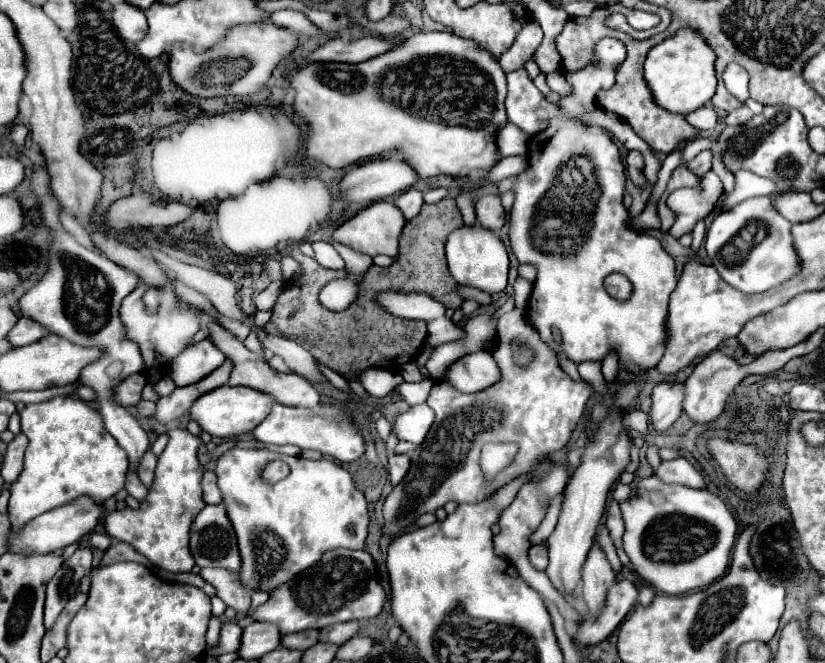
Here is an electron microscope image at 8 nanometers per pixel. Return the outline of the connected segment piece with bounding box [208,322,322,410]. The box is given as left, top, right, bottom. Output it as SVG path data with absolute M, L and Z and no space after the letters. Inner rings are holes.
M210 322L208 324L210 328L210 338L216 342L216 346L226 354L226 358L232 360L234 368L232 368L232 374L230 374L230 380L228 384L230 386L248 386L248 388L254 388L258 392L266 392L268 396L272 396L278 404L284 404L284 406L294 406L294 408L310 408L310 410L318 410L320 408L320 402L322 402L322 396L320 392L308 384L304 378L296 376L296 374L286 374L286 372L276 372L268 366L268 362L264 360L262 354L254 354L250 352L238 338L234 338L232 334L228 334L222 326L218 326L216 322Z

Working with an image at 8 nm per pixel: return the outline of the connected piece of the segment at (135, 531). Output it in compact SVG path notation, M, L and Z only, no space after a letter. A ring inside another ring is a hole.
M170 430L168 444L158 456L154 470L154 482L148 488L138 508L118 508L104 516L104 528L110 538L130 544L136 552L146 556L154 566L168 572L190 572L194 560L188 548L188 532L192 520L206 506L202 500L202 464L198 462L196 448L202 440L192 436L188 430Z

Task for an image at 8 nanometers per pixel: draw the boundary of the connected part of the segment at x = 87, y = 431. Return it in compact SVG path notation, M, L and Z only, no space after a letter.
M56 396L56 398L46 400L46 402L28 404L28 406L20 412L20 418L22 418L22 434L26 434L26 438L28 438L28 448L26 448L26 454L24 454L24 470L20 472L18 480L10 486L12 496L10 496L10 504L8 504L8 514L10 514L10 520L12 520L12 528L20 528L20 526L26 524L28 520L32 520L32 518L44 514L46 510L52 510L52 508L58 508L58 506L70 504L70 502L74 502L74 500L80 498L80 496L90 496L96 504L104 504L110 496L114 496L118 490L124 488L124 474L126 474L126 468L128 468L128 454L116 444L116 440L112 438L112 434L106 432L100 412L94 410L92 406L88 406L84 400L74 398L74 396Z

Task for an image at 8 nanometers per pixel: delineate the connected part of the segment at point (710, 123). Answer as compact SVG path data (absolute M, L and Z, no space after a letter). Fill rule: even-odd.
M702 106L702 108L694 110L694 112L690 112L690 114L686 116L686 120L688 120L692 126L700 128L700 130L712 130L712 128L716 128L718 112L716 112L712 106Z

